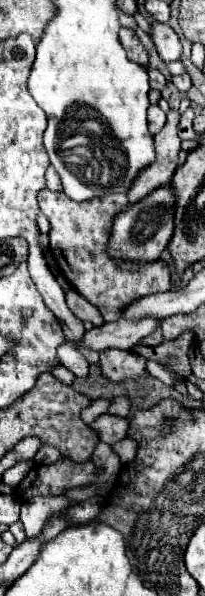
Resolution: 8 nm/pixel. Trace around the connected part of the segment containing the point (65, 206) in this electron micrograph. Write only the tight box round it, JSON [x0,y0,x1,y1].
[38,188,170,322]

